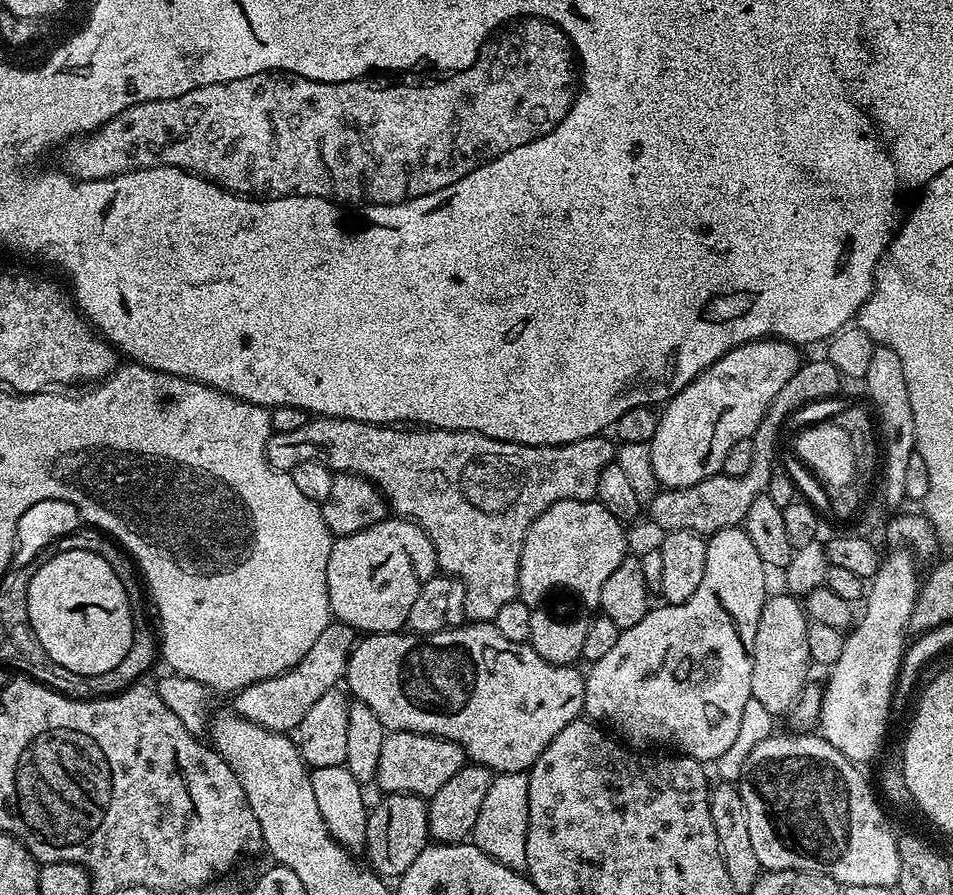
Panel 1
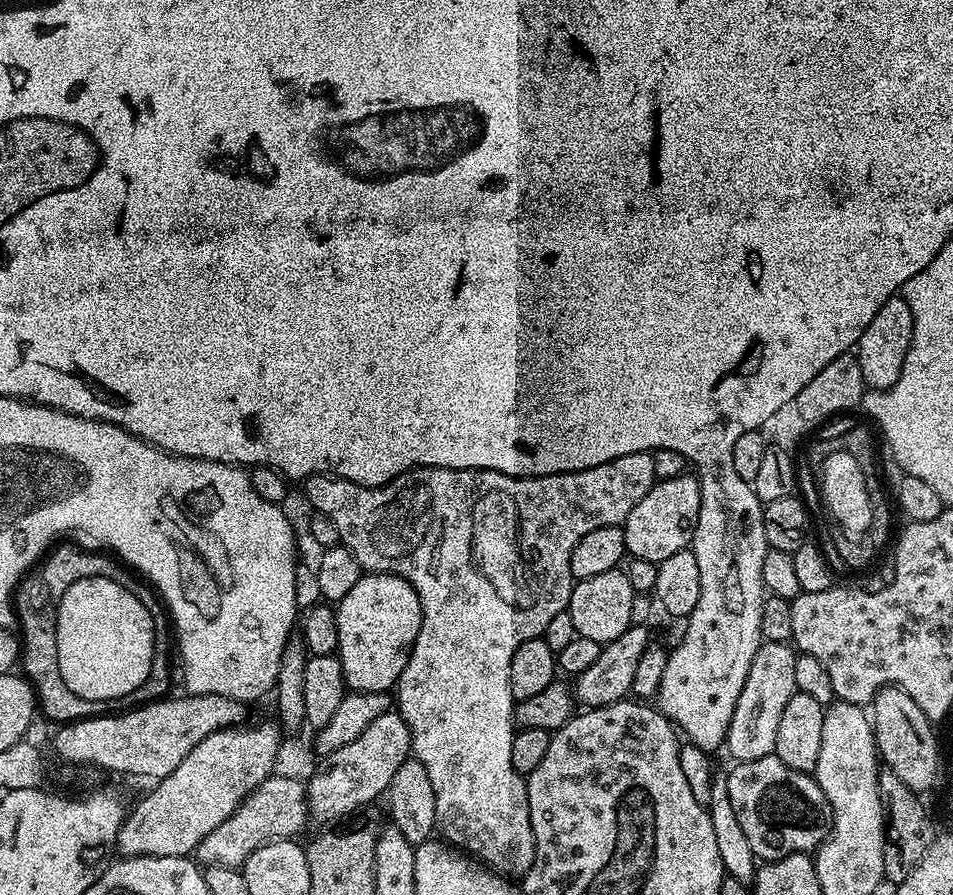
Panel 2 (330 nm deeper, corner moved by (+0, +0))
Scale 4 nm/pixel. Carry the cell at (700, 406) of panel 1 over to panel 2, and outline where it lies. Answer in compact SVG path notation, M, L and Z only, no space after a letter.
M685 474L669 480L657 480L652 489L630 510L624 519L624 547L631 558L661 564L670 554L689 547L700 513L700 483L695 475Z

